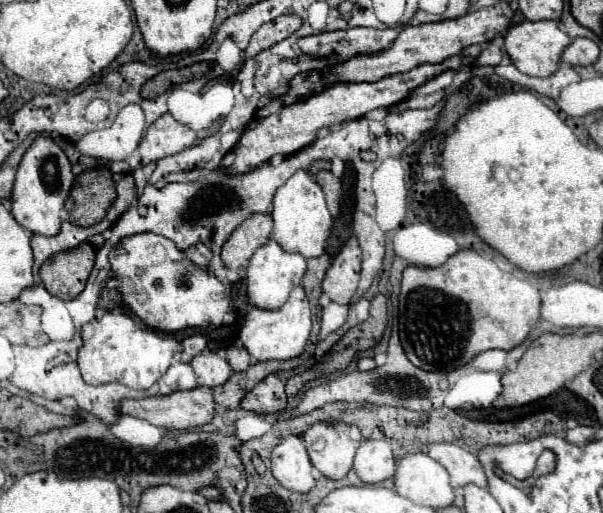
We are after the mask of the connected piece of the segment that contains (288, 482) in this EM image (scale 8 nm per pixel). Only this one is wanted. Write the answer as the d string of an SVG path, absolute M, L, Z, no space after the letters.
M285 437L273 449L271 455L273 477L287 489L297 493L307 493L315 487L315 479L311 475L313 465L305 451L305 443L301 437Z

